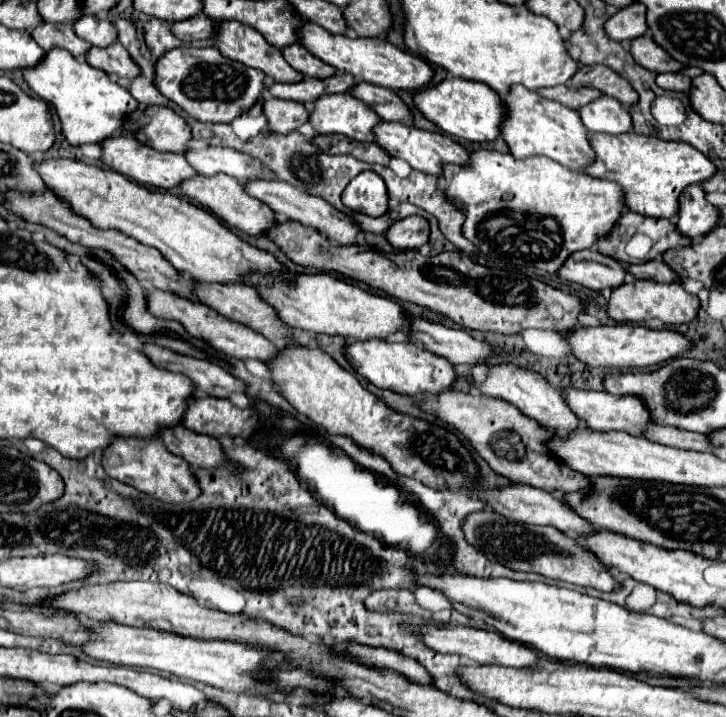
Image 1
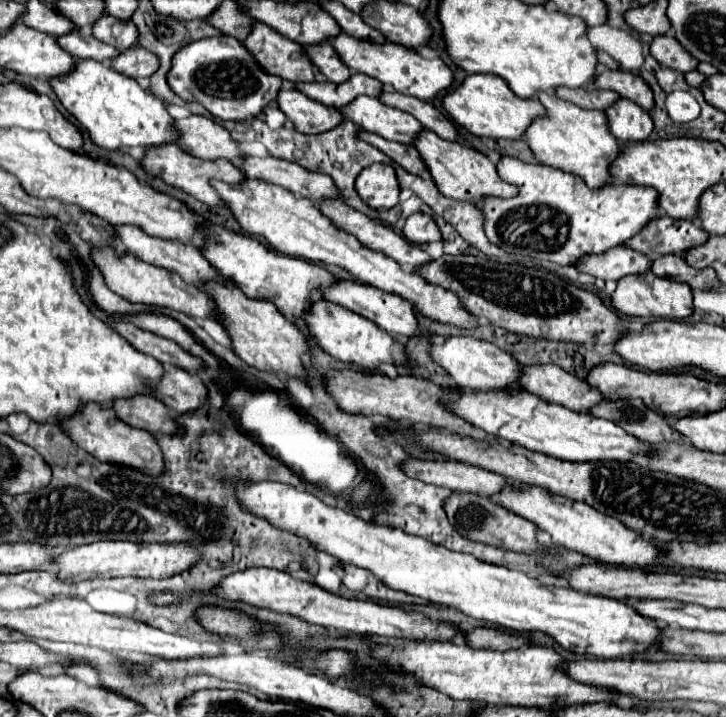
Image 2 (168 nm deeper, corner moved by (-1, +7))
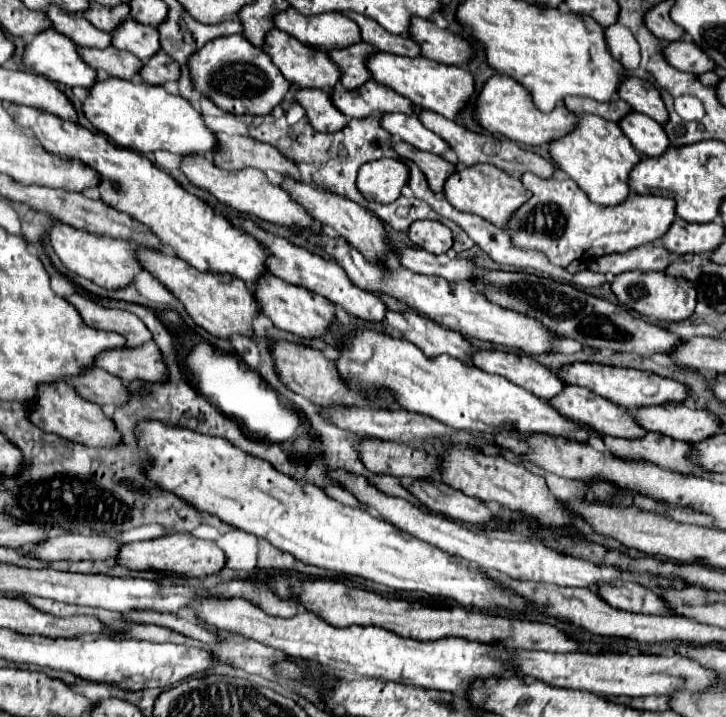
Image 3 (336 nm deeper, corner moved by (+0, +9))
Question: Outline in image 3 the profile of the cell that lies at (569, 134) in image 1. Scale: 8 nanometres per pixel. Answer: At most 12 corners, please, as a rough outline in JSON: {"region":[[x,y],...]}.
{"region":[[580,114],[550,154],[592,202],[618,206],[640,162],[618,124]]}

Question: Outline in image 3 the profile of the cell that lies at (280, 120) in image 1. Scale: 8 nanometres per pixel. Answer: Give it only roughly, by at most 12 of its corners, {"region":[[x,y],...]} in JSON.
{"region":[[304,88],[296,102],[318,132],[336,132],[348,118],[326,90]]}

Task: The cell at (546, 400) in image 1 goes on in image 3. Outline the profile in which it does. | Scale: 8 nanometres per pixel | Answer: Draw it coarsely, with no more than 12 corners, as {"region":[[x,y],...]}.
{"region":[[404,312],[402,336],[426,356],[450,354],[472,366],[460,332],[418,312]]}

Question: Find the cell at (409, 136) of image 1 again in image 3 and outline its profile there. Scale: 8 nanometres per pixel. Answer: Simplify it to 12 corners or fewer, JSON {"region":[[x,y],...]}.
{"region":[[458,164],[444,196],[506,228],[532,194],[492,164]]}

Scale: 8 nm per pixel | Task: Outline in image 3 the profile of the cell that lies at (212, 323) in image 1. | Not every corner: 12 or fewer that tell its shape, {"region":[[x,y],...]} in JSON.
{"region":[[58,220],[48,230],[68,270],[102,288],[142,272],[132,242]]}

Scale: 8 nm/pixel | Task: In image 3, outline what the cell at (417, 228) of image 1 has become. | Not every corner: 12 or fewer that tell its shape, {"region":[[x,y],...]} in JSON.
{"region":[[418,220],[410,240],[430,254],[452,248],[452,232],[436,220]]}

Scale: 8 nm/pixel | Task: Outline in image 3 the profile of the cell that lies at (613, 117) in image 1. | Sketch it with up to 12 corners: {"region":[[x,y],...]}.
{"region":[[640,112],[620,120],[632,146],[660,156],[670,146],[664,128]]}

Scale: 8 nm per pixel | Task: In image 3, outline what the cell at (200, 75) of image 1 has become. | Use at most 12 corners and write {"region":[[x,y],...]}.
{"region":[[242,34],[190,58],[194,88],[230,114],[270,114],[290,82]]}

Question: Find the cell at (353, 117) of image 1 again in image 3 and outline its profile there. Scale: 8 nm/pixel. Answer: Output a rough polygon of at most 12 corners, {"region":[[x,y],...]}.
{"region":[[390,114],[380,124],[392,136],[442,156],[450,144],[418,116]]}

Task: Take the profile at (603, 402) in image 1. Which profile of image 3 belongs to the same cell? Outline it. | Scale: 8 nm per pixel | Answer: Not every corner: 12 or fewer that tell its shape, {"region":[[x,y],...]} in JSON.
{"region":[[474,350],[472,364],[540,396],[562,380],[526,354]]}

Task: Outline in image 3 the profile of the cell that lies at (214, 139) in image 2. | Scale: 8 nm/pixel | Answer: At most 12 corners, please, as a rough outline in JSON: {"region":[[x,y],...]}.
{"region":[[218,136],[222,170],[274,170],[302,180],[296,162],[248,136]]}

